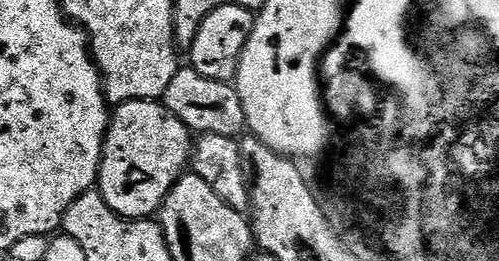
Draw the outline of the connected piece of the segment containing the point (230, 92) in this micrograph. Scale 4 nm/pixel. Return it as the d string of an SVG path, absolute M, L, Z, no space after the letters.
M181 68L171 84L167 84L167 92L164 96L165 107L194 135L204 136L214 134L215 136L227 136L228 138L237 138L246 133L245 113L241 97L237 95L236 89L228 82L219 80L207 80L207 76L199 76L191 68Z

